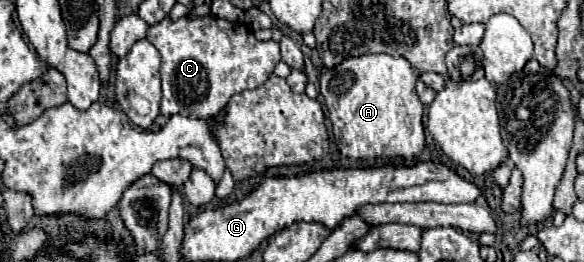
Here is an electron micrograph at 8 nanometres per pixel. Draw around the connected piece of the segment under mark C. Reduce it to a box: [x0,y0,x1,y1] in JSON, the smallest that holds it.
[148,16,280,118]

